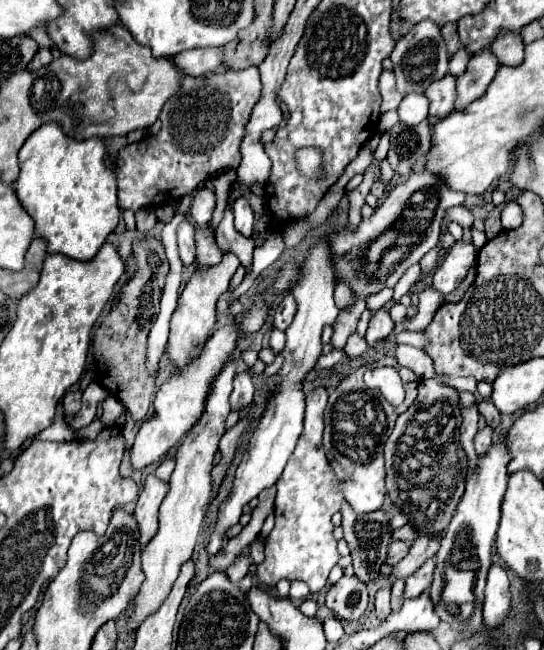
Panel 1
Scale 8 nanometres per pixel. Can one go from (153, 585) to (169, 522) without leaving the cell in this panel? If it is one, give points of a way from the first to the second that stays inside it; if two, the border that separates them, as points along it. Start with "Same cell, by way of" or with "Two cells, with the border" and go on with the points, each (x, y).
Same cell, by way of (160, 554)

